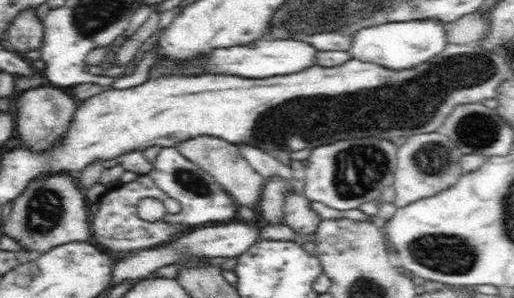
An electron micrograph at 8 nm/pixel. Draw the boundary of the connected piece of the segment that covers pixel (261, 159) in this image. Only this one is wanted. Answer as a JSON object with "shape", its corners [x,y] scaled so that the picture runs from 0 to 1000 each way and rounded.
{"shape":[[[463,477],[459,493],[463,493],[463,507],[467,507],[467,517],[481,537],[490,564],[516,601],[541,587],[566,611],[582,587],[562,557],[554,557],[541,534],[525,523],[521,507],[510,503],[492,483]]]}

